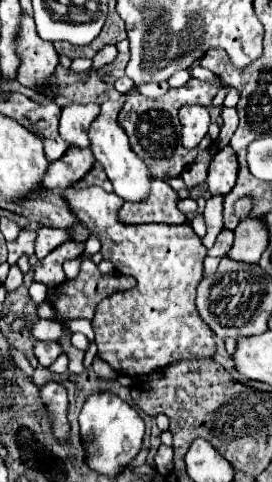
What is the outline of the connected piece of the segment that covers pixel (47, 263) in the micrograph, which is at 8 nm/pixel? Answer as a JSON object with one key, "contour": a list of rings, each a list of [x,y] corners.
{"contour":[[[65,241],[63,245],[53,249],[45,259],[37,263],[37,267],[33,269],[33,281],[45,283],[47,287],[55,287],[57,283],[63,283],[67,279],[63,271],[63,263],[67,259],[77,259],[83,253],[81,249],[83,249],[81,243]]]}

